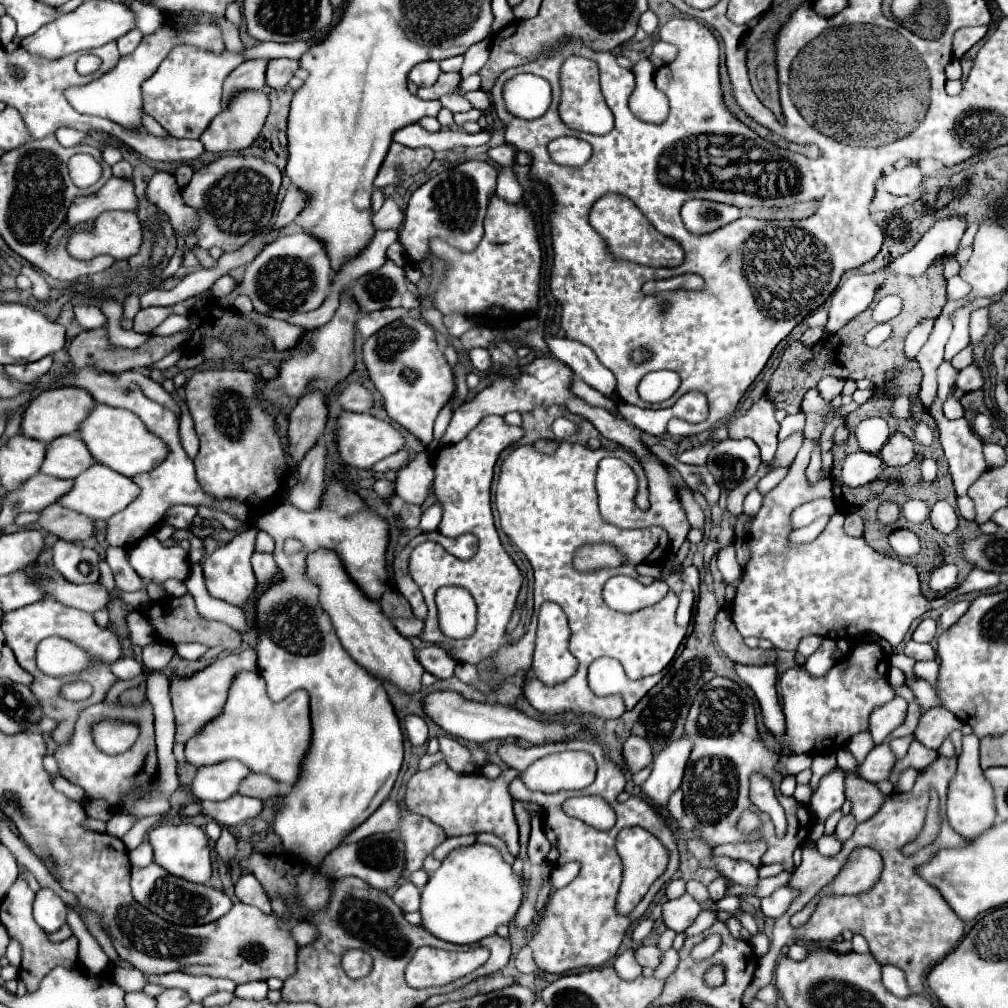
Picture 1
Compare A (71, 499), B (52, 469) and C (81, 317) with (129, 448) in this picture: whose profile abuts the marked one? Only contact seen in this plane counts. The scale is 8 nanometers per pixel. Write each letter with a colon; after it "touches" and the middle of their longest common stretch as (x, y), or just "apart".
A: touches (113, 469)
B: touches (87, 448)
C: apart

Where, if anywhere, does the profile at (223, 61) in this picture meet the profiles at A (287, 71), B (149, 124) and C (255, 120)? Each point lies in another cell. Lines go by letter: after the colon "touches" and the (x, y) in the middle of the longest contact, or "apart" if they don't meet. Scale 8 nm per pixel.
A: touches (283, 57)
B: touches (158, 123)
C: touches (209, 123)

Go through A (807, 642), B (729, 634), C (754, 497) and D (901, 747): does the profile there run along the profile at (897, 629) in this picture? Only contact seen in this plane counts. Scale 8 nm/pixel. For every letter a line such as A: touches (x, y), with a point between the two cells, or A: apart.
A: touches (808, 635)
B: touches (737, 628)
C: touches (759, 507)
D: apart

